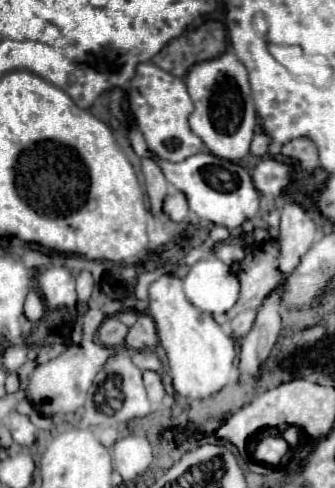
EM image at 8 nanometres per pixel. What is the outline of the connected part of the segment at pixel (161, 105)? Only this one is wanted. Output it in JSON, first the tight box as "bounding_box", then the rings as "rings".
{"bounding_box":[128,62,208,162],"rings":[[[144,62],[138,66],[136,76],[128,84],[128,102],[136,118],[138,130],[142,132],[148,148],[156,158],[168,162],[182,162],[188,156],[208,152],[204,142],[188,128],[188,116],[194,110],[194,102],[188,96],[184,80],[154,66],[152,62]]]}

